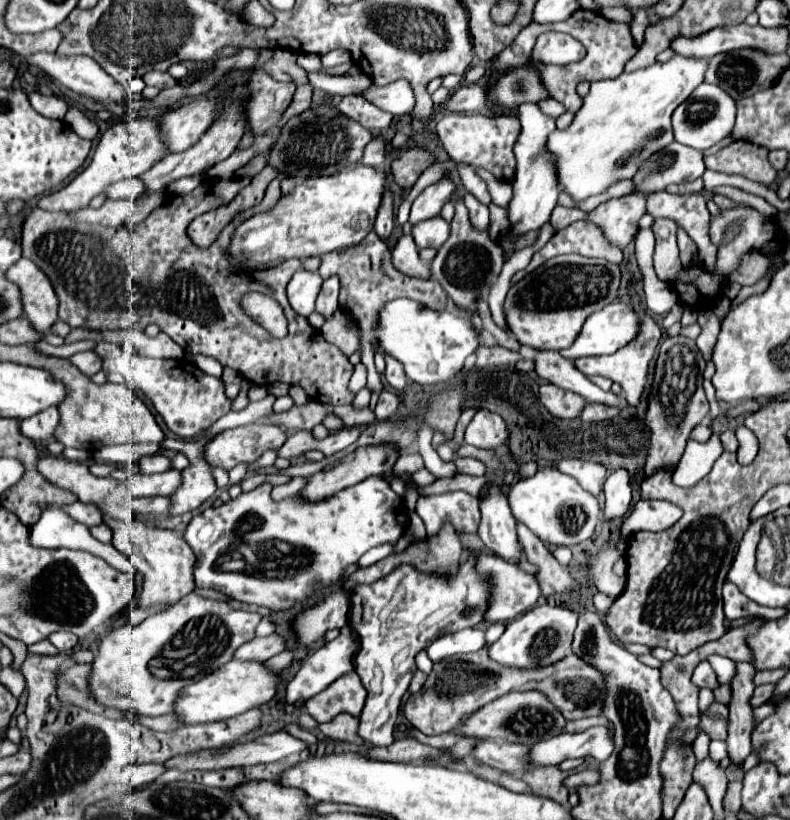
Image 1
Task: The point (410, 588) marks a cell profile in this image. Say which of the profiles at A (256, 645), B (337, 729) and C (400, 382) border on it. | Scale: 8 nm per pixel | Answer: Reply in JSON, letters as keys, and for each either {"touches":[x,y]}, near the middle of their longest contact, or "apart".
{"A":"apart","B":{"touches":[359,735]},"C":"apart"}

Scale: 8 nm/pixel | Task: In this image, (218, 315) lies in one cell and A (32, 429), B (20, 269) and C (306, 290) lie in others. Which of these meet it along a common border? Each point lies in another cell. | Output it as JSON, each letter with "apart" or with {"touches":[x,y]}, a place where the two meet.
{"A":"apart","B":{"touches":[50,281]},"C":{"touches":[290,304]}}

